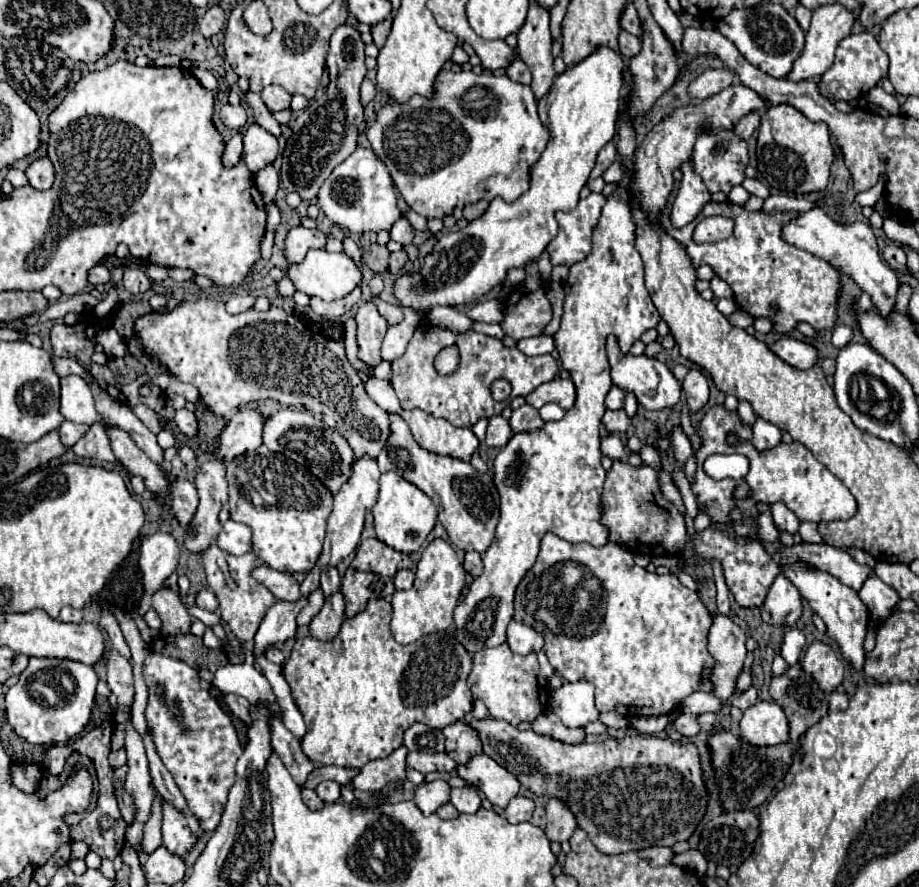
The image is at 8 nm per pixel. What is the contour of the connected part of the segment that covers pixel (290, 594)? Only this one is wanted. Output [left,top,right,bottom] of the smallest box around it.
[253,565,303,603]

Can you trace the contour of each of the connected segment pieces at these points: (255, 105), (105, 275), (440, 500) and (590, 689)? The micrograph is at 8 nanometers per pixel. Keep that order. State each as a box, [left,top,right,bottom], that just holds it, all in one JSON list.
[[247,91,281,137],[89,265,111,285],[377,415,499,555],[549,681,599,727]]

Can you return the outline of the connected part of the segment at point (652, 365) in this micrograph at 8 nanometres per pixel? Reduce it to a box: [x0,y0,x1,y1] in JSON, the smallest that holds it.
[607,337,681,411]

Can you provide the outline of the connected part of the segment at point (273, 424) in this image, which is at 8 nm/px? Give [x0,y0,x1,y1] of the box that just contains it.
[263,407,355,497]

